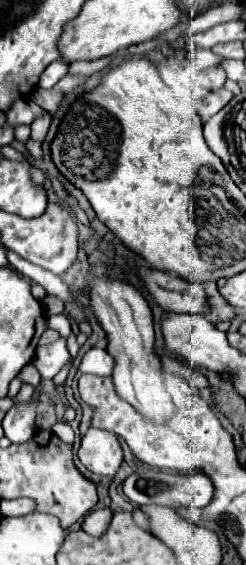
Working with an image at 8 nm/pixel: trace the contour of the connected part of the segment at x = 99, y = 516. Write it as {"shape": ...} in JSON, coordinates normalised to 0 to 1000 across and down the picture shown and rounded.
{"shape":[[[443,899],[378,903],[370,910],[354,910],[354,913],[346,913],[346,920],[337,920],[337,931],[329,931],[329,935],[337,935],[354,945],[370,945],[370,949],[411,949],[411,945],[419,945],[419,938],[427,938],[427,931],[443,931],[451,913],[459,913],[459,906],[451,906]]]}

